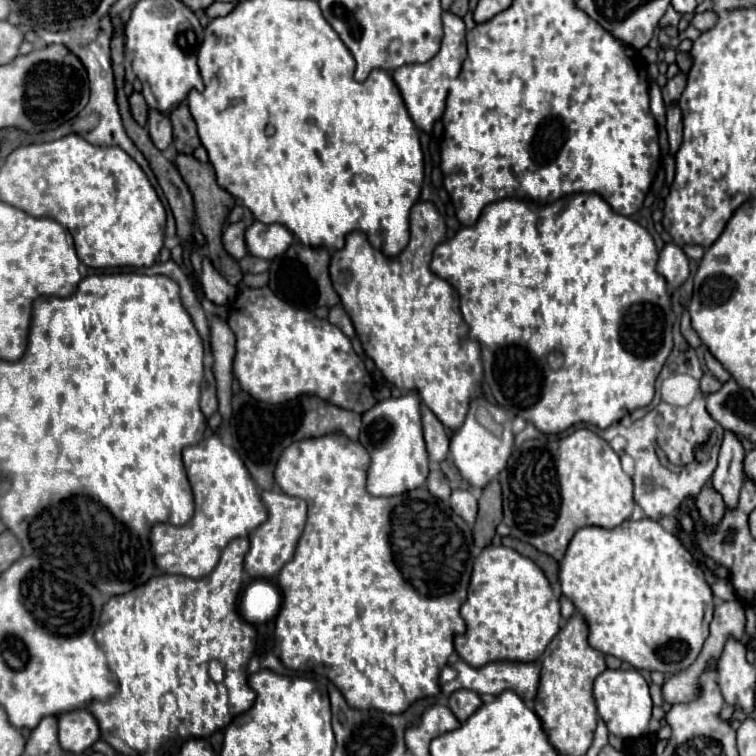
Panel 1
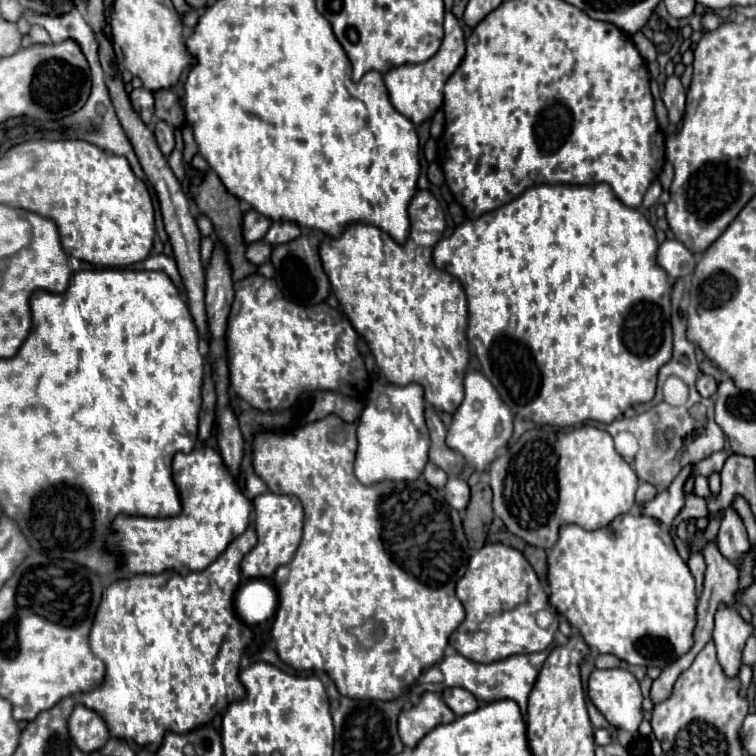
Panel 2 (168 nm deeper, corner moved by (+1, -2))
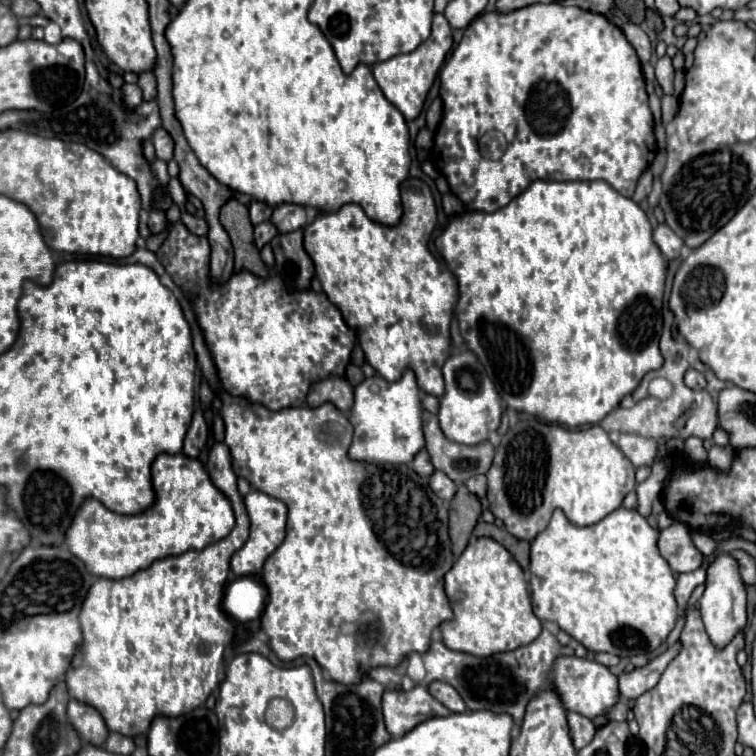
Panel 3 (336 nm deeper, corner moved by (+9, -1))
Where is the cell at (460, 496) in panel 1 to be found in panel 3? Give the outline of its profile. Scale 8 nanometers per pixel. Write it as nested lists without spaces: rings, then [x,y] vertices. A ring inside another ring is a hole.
[[[435,471],[429,479],[429,487],[433,489],[433,493],[437,493],[437,497],[441,497],[443,501],[451,501],[455,495],[455,483],[441,471]]]

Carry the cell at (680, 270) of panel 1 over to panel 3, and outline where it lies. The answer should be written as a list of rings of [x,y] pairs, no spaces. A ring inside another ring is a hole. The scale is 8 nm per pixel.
[[[661,223],[661,225],[653,231],[653,239],[655,239],[655,243],[659,245],[659,249],[663,251],[663,255],[665,255],[667,259],[679,257],[679,251],[681,251],[681,247],[683,247],[683,241],[681,241],[665,223]]]

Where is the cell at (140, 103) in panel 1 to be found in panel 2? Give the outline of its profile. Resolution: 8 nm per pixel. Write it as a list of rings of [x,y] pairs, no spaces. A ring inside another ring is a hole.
[[[137,88],[137,90],[133,90],[129,94],[129,98],[131,98],[131,104],[133,104],[133,110],[141,116],[141,120],[145,124],[149,124],[151,118],[153,118],[153,110],[155,110],[153,94],[149,90],[145,90],[145,88]]]

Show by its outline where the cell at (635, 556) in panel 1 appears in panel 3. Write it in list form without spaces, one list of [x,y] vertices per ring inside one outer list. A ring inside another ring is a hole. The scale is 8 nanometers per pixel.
[[[619,507],[595,525],[579,527],[561,509],[553,511],[549,525],[531,541],[531,601],[533,613],[541,621],[557,623],[593,653],[613,653],[619,657],[649,655],[657,649],[677,621],[677,601],[673,597],[675,575],[657,553],[657,529],[635,509]]]

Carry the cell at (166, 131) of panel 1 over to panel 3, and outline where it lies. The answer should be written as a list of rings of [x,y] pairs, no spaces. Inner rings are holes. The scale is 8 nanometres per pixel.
[[[159,127],[153,133],[153,139],[151,141],[155,145],[155,151],[157,151],[157,157],[159,159],[163,159],[163,161],[171,161],[173,159],[173,147],[175,147],[175,143],[173,143],[171,135],[163,127]]]

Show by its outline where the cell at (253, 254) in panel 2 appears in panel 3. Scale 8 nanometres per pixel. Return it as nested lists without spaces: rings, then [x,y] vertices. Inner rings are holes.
[[[263,221],[263,223],[255,225],[255,245],[257,245],[257,249],[261,249],[265,243],[269,243],[275,235],[277,235],[277,229],[271,221]]]

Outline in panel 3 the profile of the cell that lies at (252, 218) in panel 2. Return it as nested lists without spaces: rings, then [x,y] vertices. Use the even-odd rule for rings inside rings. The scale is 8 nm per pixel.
[[[253,201],[251,207],[249,207],[249,213],[251,213],[251,223],[257,225],[257,223],[263,223],[263,221],[271,219],[273,207],[267,205],[267,203],[261,203],[261,201]]]

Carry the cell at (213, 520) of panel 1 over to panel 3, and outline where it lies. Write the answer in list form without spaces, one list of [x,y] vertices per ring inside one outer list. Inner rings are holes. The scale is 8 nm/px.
[[[161,453],[151,465],[151,483],[155,501],[137,515],[113,513],[93,497],[83,501],[65,531],[65,545],[85,563],[89,573],[107,579],[123,579],[147,569],[157,559],[181,555],[189,549],[203,549],[205,545],[227,537],[233,529],[235,515],[229,499],[211,483],[197,459],[185,457],[183,453]]]

